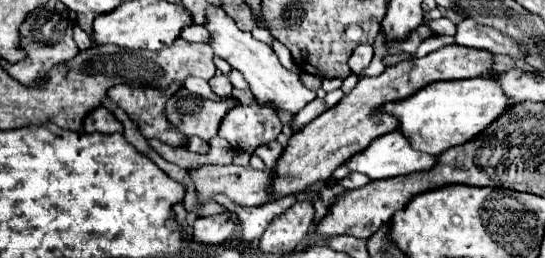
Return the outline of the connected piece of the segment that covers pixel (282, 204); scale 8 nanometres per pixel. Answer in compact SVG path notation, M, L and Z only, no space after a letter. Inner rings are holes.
M215 196L215 202L223 204L225 208L233 210L239 214L239 220L243 224L243 238L247 242L259 238L265 230L265 226L273 220L273 216L279 216L281 210L293 206L297 202L297 196L285 196L277 202L267 202L263 206L257 206L257 208L243 208L243 206L237 206L235 202L231 202L229 198L225 196Z

